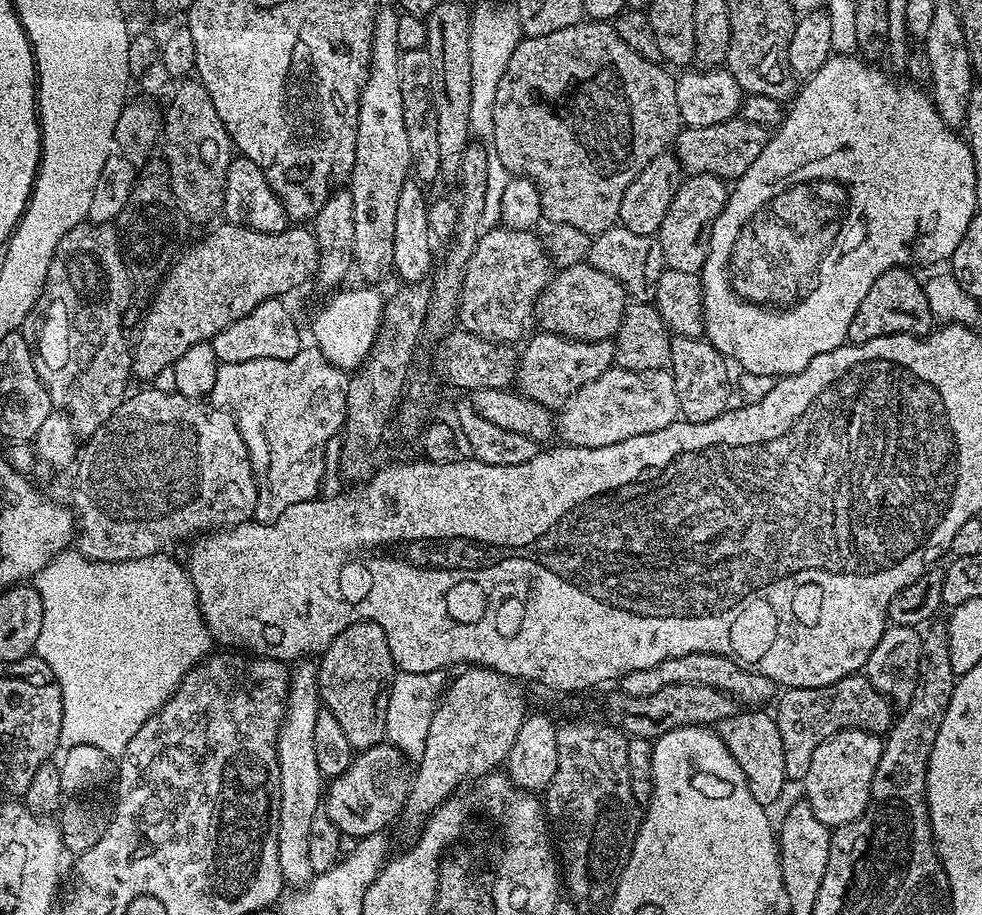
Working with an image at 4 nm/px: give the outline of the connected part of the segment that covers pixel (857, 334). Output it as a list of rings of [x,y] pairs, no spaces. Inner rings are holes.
[[[890,266],[881,272],[877,280],[872,281],[870,291],[864,295],[862,302],[857,304],[854,318],[848,322],[849,344],[865,344],[874,338],[883,336],[893,336],[894,334],[906,334],[907,336],[927,336],[933,331],[934,319],[931,314],[930,306],[927,305],[927,296],[924,294],[924,284],[916,281],[915,271],[909,270],[904,266]]]

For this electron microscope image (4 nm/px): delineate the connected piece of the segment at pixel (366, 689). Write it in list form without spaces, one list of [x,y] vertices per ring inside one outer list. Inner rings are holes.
[[[369,620],[346,626],[346,630],[342,630],[342,634],[338,634],[338,638],[334,638],[334,642],[330,642],[328,649],[319,657],[316,686],[320,689],[321,705],[328,708],[330,714],[334,714],[338,726],[342,726],[342,734],[346,734],[346,742],[354,750],[372,748],[375,744],[385,743],[387,730],[385,704],[392,680],[397,673],[396,663],[390,654],[390,642],[386,642],[386,634],[382,634],[382,626]]]

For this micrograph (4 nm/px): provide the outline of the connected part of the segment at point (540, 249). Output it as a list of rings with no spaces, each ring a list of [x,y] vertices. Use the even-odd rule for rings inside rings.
[[[503,226],[481,231],[478,246],[474,246],[474,254],[470,254],[466,276],[462,278],[458,324],[463,331],[473,332],[484,340],[496,340],[499,344],[523,341],[529,335],[528,327],[533,327],[538,298],[554,275],[554,265],[548,259],[544,241],[536,235],[535,231],[510,230]]]

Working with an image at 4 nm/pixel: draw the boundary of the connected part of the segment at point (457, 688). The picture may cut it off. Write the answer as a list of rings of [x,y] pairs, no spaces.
[[[475,666],[465,667],[461,672],[464,673],[443,690],[430,722],[430,730],[427,731],[425,749],[422,750],[416,764],[418,765],[416,776],[414,772],[411,777],[403,811],[409,812],[412,816],[420,816],[419,818],[431,816],[436,807],[444,803],[465,783],[464,779],[475,782],[480,777],[497,771],[507,761],[510,746],[514,746],[514,738],[518,738],[518,730],[524,721],[526,715],[524,692],[520,689],[523,687],[511,676],[503,676],[501,672]]]

